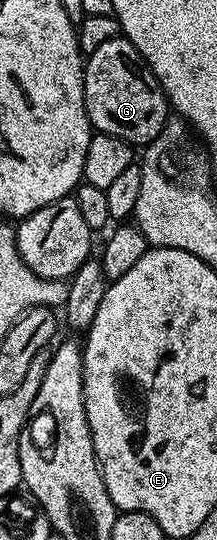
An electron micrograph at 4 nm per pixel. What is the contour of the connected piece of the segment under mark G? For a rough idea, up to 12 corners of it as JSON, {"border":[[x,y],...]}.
{"border":[[123,35],[86,57],[93,130],[133,147],[165,132],[168,96]]}

